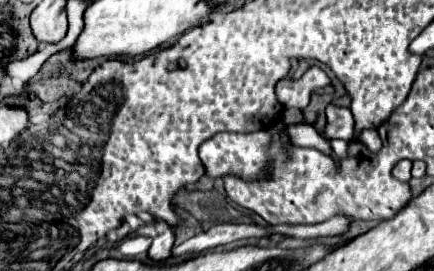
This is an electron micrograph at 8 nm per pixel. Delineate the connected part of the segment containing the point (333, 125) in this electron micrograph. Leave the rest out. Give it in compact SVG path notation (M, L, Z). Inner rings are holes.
M328 105L326 109L328 115L328 125L326 125L326 137L340 137L345 141L350 141L354 137L354 117L348 107L336 107Z

